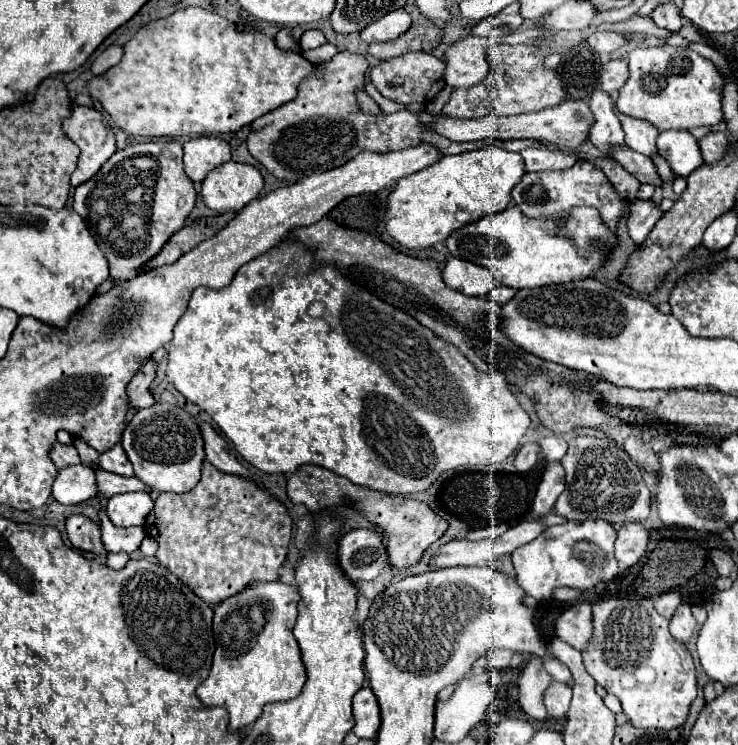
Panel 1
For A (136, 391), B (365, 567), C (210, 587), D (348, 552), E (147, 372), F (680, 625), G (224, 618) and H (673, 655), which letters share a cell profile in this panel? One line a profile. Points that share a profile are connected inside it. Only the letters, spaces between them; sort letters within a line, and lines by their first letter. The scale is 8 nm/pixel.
A E
B D
C
F
G
H

